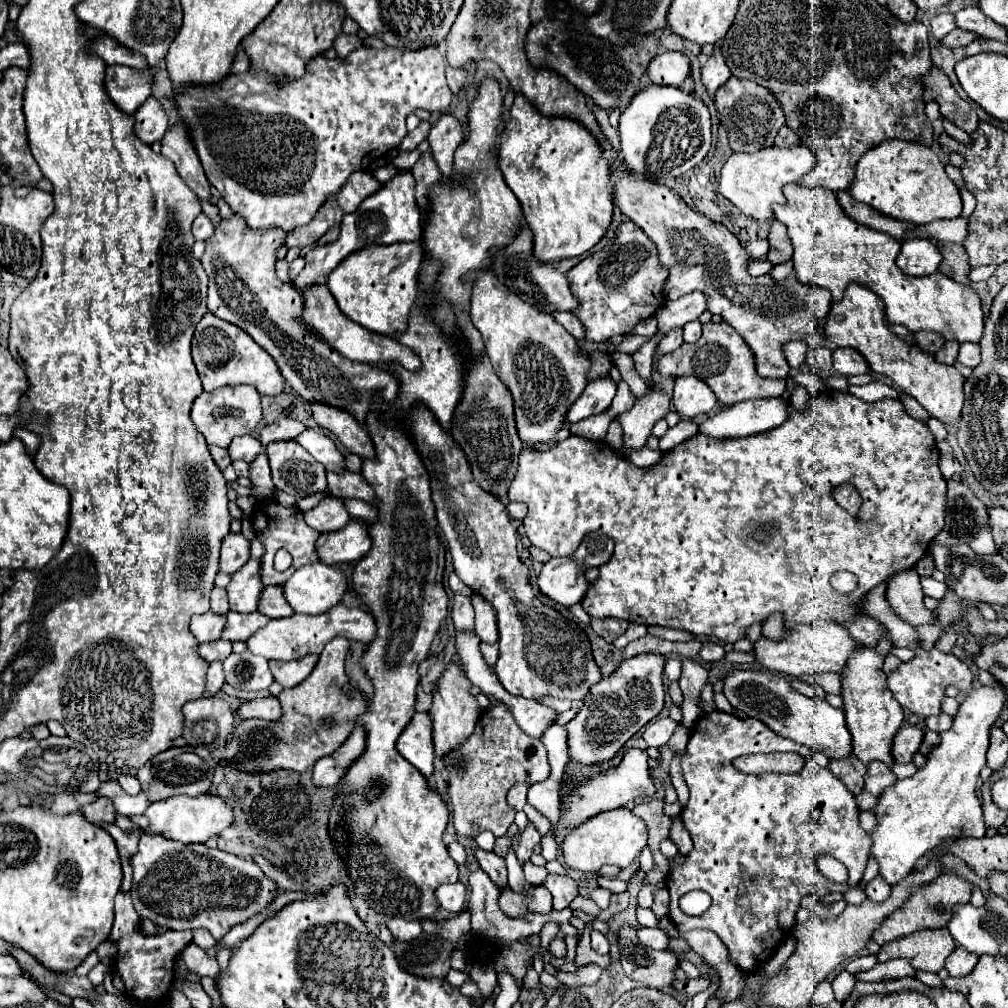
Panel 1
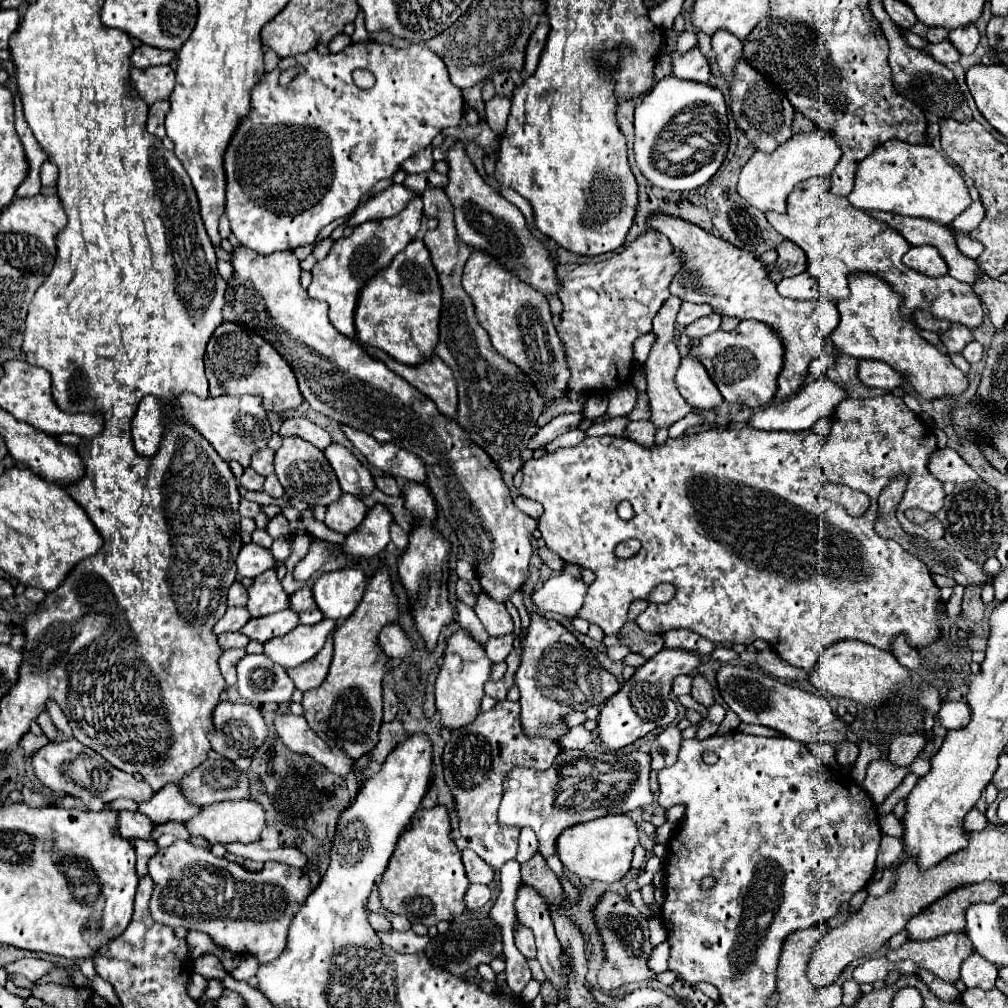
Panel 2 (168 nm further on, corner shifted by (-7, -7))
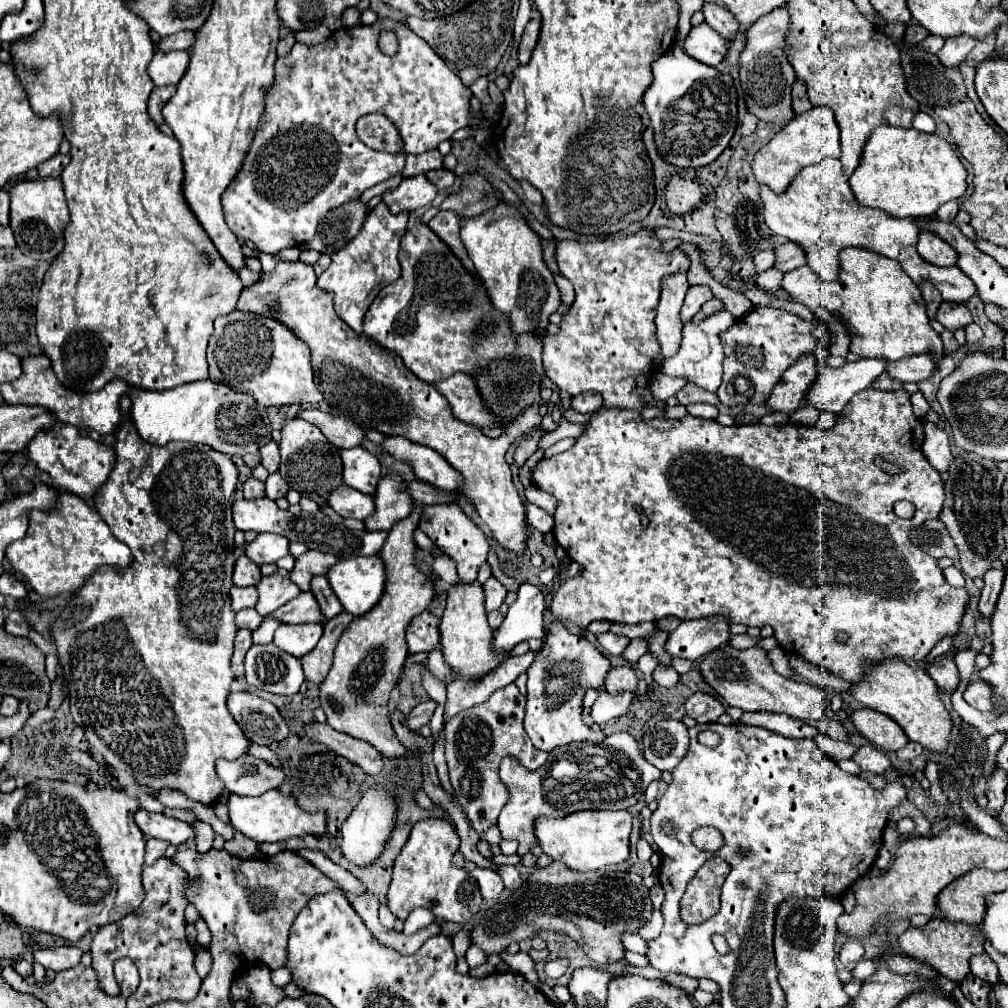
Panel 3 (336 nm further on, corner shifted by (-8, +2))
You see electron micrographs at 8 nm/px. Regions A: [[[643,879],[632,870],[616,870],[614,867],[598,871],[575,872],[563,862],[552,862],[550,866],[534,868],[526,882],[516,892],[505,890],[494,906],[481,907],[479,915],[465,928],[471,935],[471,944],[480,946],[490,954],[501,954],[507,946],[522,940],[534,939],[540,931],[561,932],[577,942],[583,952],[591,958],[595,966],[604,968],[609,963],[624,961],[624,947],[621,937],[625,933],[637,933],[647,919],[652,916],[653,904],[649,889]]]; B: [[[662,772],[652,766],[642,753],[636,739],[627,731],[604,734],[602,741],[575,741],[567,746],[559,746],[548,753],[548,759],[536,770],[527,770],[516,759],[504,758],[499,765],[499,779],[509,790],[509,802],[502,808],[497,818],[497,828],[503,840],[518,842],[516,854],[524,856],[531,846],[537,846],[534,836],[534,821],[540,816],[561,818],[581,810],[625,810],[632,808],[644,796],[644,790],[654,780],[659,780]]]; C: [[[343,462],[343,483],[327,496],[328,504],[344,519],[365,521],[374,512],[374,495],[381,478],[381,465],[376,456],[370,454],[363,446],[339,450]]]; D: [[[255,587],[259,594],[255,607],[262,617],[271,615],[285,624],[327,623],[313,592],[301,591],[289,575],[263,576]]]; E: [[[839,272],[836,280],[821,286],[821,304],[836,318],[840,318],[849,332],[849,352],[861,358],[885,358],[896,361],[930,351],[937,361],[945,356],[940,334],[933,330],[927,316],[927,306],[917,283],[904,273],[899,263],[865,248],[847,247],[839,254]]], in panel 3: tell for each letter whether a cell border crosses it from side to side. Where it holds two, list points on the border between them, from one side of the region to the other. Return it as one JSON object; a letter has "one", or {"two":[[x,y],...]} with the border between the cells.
{"A":"one","B":"one","C":{"two":[[342,483],[357,489],[372,495]]},"D":{"two":[[301,592],[281,605],[271,615]]},"E":"one"}

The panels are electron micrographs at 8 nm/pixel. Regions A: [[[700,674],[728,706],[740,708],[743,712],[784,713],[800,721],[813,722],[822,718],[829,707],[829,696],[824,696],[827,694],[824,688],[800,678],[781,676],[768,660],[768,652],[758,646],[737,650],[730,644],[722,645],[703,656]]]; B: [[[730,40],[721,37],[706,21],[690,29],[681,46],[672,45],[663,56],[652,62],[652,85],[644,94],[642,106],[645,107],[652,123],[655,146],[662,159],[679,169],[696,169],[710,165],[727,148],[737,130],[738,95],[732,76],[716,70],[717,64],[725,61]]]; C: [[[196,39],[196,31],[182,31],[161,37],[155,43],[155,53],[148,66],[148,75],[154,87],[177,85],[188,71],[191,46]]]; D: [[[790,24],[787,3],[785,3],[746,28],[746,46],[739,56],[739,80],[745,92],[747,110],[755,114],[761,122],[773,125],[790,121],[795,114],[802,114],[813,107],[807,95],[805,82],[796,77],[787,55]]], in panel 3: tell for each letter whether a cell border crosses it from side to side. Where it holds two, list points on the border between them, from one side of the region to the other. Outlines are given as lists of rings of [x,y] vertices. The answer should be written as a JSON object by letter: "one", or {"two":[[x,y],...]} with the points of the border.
{"A":"one","B":{"two":[[681,46],[692,57],[715,67]]},"C":{"two":[[155,49],[173,50],[190,51]]},"D":{"two":[[797,78],[793,82],[790,91],[791,107],[795,113]]}}

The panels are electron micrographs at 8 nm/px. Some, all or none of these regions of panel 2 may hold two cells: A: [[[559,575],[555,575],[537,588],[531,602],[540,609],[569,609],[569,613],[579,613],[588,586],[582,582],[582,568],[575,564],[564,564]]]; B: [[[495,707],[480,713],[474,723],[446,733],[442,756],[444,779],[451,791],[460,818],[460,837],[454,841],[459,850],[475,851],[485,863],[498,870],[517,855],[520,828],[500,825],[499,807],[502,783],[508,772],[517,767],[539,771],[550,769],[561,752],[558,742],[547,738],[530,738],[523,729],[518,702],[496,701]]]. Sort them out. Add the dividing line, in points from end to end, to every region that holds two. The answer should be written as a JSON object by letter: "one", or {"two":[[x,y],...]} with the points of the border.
{"A":"one","B":"one"}

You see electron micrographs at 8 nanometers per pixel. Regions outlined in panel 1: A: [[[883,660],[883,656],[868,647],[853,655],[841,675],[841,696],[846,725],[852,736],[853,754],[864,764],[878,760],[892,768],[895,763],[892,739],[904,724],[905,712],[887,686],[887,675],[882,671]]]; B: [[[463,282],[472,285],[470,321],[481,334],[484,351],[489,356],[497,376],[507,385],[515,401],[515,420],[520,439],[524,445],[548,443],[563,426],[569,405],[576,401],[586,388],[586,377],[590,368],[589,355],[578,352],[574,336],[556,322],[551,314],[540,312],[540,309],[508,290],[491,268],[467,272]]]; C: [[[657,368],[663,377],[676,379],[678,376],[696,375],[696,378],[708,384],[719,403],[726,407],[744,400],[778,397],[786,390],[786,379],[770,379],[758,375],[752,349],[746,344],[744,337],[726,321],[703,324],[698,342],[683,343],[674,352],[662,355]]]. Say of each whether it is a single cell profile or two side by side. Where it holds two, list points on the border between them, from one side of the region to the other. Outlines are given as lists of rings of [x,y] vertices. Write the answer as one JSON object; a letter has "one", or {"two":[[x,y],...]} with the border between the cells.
{"A":"one","B":"one","C":"one"}

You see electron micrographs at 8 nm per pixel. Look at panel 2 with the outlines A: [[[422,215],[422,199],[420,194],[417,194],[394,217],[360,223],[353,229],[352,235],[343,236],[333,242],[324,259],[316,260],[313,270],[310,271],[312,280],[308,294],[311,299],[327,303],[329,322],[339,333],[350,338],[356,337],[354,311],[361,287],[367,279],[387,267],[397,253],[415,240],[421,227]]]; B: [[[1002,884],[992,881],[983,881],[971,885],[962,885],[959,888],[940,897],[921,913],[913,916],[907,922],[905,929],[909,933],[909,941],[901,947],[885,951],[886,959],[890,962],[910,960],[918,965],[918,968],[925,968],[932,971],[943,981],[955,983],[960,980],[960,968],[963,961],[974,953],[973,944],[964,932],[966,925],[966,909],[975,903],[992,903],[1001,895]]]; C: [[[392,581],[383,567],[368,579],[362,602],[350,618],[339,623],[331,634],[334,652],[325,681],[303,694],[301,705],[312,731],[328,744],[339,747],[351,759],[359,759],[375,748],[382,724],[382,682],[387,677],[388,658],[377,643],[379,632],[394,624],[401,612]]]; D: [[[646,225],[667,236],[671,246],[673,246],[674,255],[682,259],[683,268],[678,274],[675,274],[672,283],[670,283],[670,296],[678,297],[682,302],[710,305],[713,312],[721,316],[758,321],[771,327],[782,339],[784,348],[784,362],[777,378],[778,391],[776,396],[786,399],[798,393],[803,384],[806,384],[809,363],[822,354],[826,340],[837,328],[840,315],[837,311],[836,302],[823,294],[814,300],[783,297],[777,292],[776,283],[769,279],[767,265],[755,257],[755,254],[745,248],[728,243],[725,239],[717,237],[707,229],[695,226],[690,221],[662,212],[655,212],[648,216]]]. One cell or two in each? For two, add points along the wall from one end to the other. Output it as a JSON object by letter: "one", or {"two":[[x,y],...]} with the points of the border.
{"A":"one","B":{"two":[[963,931],[947,932],[933,938],[909,940]]},"C":"one","D":"one"}

